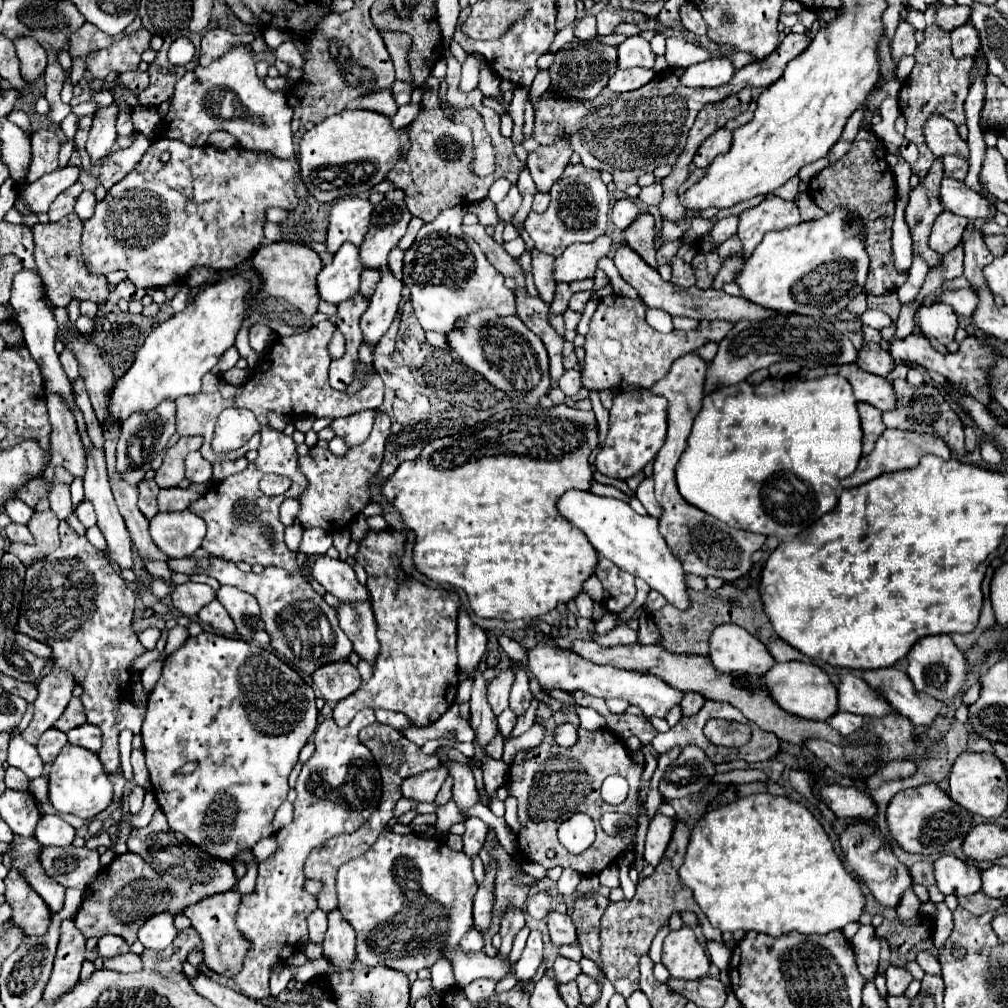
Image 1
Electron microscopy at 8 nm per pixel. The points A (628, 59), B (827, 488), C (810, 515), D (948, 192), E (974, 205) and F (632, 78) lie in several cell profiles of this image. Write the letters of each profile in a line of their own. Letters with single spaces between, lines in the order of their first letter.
A
B C
D E
F

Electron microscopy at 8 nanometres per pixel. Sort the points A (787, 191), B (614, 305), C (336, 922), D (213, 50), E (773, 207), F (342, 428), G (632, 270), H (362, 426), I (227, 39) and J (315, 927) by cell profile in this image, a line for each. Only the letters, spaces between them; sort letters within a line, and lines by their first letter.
A
B
C
D I
E
F H
G
J

